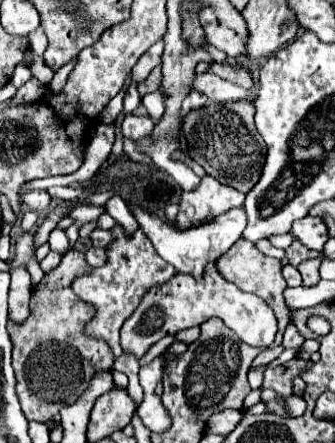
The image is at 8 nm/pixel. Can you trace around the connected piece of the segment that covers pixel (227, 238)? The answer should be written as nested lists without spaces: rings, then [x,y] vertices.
[[[131,204],[131,212],[137,218],[143,232],[153,242],[157,254],[165,262],[173,264],[179,274],[189,274],[189,276],[195,276],[197,280],[203,280],[203,272],[209,262],[217,262],[217,258],[223,252],[227,252],[229,246],[233,246],[233,242],[237,242],[241,238],[245,224],[247,224],[247,214],[243,212],[243,208],[233,208],[233,210],[217,216],[213,222],[203,224],[203,226],[195,226],[191,230],[173,230],[171,226],[163,224],[157,216],[141,210],[137,204]]]

